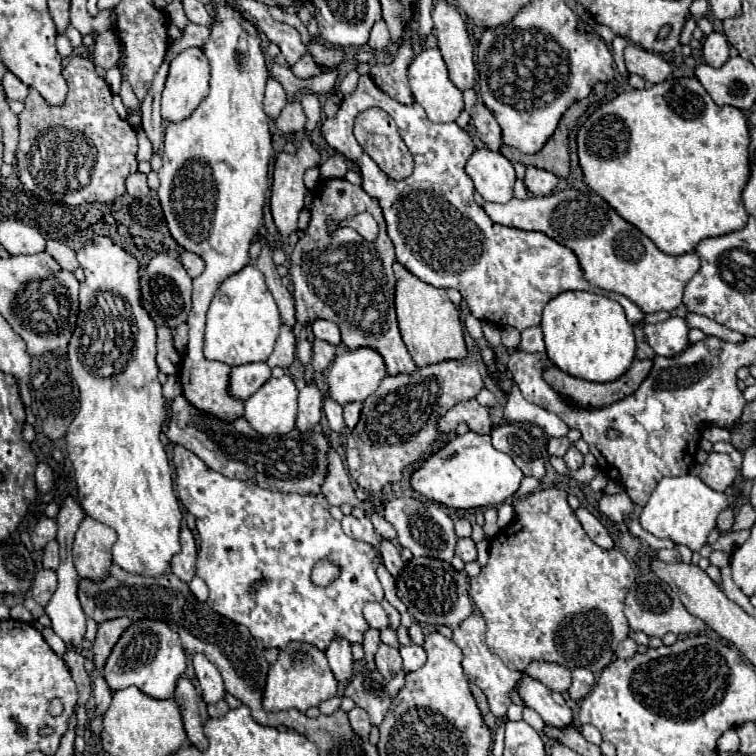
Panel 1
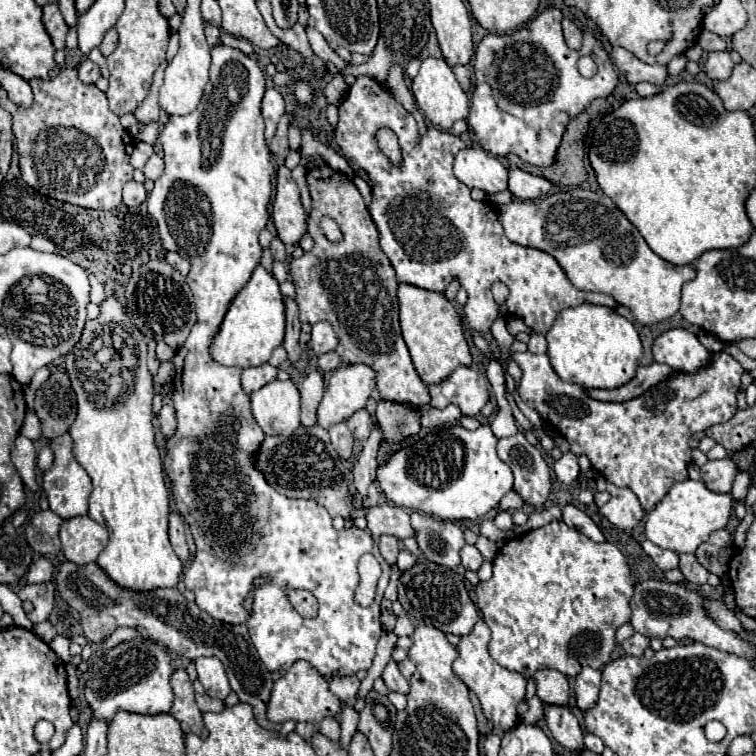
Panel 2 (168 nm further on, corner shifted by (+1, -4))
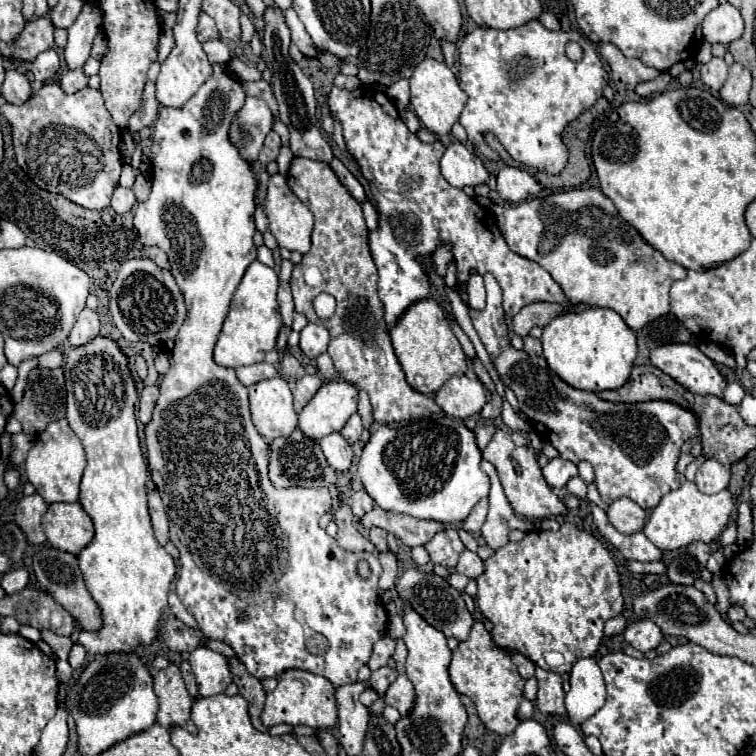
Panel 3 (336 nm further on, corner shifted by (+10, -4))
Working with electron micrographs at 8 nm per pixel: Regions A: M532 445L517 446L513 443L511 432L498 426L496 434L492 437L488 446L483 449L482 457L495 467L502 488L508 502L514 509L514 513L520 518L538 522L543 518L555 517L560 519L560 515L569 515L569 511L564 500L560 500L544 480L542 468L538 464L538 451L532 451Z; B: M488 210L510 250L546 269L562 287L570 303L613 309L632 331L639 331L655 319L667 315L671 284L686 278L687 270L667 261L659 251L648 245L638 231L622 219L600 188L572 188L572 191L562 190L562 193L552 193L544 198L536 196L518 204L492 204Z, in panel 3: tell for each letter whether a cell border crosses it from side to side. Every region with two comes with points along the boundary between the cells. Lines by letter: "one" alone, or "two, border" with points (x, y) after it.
A: one
B: one

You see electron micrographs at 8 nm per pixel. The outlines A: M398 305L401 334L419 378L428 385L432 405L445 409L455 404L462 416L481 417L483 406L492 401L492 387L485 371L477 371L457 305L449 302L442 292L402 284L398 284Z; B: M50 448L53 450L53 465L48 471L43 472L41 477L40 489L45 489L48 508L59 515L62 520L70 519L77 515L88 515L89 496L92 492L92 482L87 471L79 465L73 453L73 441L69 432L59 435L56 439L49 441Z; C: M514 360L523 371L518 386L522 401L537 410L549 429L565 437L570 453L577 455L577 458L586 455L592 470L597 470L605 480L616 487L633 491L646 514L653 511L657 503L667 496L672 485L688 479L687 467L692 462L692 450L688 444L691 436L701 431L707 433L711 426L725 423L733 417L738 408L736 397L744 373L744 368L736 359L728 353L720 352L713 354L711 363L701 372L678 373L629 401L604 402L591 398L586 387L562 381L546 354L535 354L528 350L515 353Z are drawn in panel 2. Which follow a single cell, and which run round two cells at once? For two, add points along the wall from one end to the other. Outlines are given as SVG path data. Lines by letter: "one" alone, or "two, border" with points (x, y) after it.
A: two, border (474, 366), (457, 366), (443, 380), (428, 386)
B: one
C: one

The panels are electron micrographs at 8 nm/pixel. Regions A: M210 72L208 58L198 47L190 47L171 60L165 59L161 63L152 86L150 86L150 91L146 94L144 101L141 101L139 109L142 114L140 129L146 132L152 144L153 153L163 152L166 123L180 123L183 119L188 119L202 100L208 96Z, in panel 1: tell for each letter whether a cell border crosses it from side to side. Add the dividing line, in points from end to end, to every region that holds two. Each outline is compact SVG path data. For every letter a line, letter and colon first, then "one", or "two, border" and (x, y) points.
A: two, border (171, 60), (160, 96), (160, 115), (165, 123)

